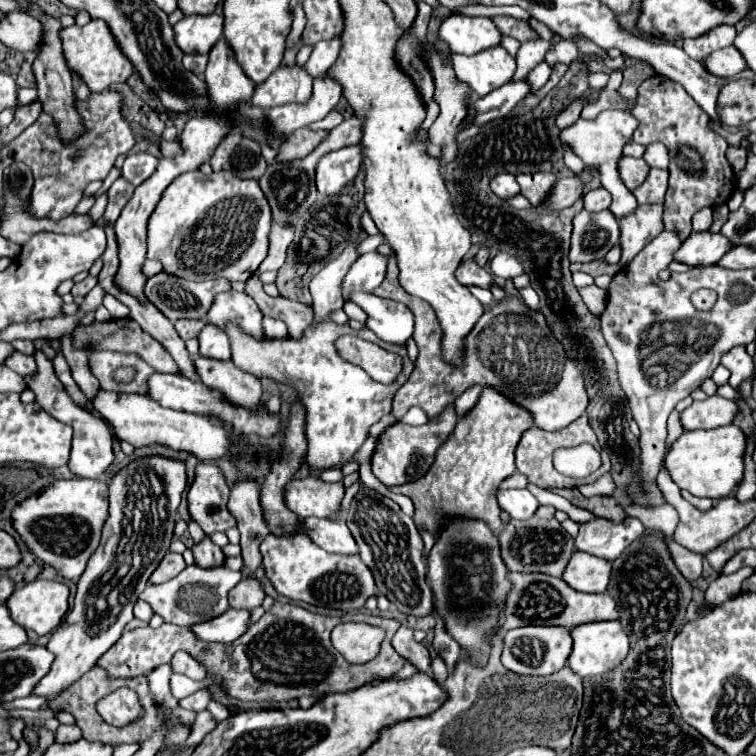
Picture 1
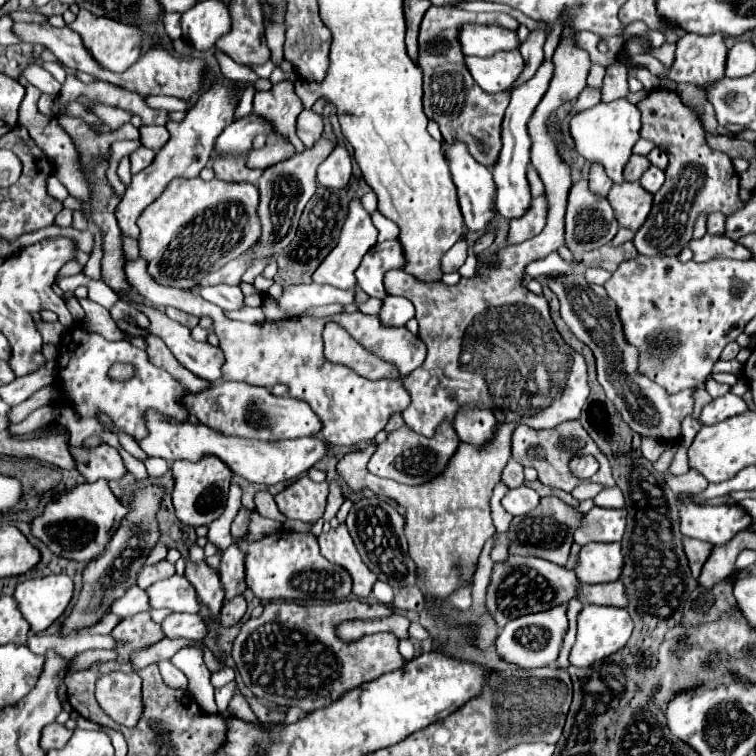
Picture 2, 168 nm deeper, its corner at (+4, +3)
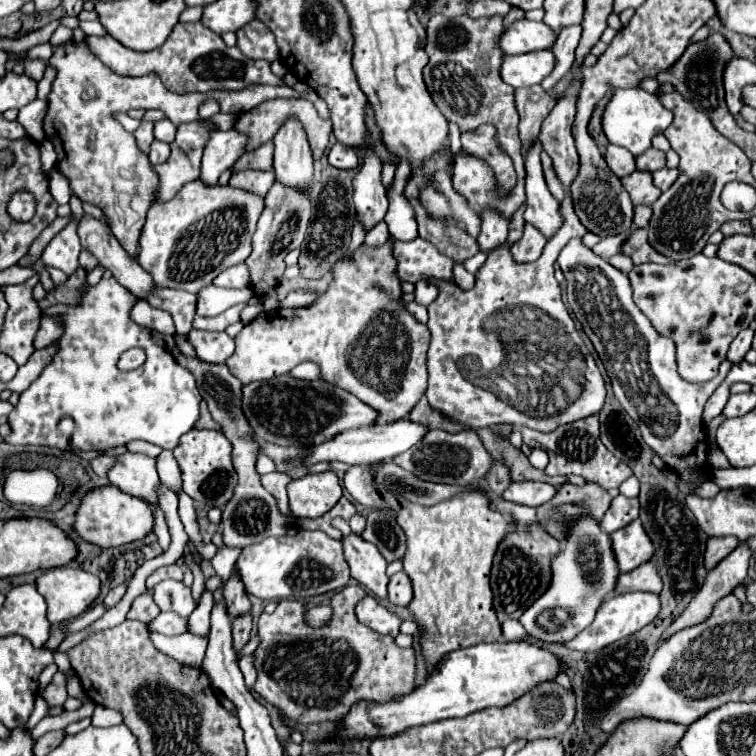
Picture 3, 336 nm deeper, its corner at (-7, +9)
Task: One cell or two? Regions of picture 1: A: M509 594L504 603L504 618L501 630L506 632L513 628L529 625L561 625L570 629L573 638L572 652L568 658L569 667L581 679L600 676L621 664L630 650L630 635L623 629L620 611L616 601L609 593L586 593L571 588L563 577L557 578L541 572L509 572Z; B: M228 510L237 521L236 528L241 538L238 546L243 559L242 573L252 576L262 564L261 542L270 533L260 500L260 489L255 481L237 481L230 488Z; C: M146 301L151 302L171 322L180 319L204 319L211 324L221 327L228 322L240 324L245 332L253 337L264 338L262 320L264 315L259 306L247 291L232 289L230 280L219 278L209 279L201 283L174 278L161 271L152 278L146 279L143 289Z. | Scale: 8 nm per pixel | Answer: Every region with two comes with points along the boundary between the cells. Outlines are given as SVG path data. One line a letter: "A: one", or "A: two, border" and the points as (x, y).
A: two, border (619, 619), (588, 621), (574, 625), (570, 629)
B: one
C: two, border (231, 289), (220, 291), (214, 296), (206, 312), (205, 319)

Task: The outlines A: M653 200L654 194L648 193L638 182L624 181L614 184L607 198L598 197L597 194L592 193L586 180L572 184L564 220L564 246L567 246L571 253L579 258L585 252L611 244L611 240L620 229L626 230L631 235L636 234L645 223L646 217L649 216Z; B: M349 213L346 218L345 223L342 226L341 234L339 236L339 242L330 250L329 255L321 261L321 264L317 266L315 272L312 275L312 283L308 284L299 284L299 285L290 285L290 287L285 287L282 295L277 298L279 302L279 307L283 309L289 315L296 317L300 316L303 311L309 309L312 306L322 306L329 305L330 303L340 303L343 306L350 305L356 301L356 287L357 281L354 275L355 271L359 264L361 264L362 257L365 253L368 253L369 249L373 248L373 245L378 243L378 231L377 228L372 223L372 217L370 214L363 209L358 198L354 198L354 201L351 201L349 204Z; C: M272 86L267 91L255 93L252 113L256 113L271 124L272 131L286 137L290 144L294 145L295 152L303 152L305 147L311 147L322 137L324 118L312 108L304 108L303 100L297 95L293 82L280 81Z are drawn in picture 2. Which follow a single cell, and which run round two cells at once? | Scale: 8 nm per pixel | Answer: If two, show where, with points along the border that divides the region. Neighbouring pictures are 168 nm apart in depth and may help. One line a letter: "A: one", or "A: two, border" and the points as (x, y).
A: two, border (607, 198), (614, 218), (621, 228)
B: two, border (312, 283), (316, 282), (339, 288), (353, 289)
C: two, border (303, 107), (295, 122), (295, 134), (305, 146)

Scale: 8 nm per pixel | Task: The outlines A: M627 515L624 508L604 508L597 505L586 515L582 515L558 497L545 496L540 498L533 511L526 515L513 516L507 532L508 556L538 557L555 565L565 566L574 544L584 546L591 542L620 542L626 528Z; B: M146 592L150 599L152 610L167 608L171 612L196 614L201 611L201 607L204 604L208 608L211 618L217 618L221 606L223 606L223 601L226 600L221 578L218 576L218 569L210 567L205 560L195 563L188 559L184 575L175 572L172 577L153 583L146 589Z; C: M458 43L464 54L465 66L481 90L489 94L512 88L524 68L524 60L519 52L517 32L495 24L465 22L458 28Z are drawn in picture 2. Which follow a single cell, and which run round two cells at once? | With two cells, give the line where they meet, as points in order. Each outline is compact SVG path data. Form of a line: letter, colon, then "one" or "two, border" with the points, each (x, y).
A: two, border (583, 515), (573, 534), (574, 543)
B: two, border (184, 575), (194, 590), (202, 604)
C: two, border (517, 50), (498, 51), (488, 56), (464, 56)

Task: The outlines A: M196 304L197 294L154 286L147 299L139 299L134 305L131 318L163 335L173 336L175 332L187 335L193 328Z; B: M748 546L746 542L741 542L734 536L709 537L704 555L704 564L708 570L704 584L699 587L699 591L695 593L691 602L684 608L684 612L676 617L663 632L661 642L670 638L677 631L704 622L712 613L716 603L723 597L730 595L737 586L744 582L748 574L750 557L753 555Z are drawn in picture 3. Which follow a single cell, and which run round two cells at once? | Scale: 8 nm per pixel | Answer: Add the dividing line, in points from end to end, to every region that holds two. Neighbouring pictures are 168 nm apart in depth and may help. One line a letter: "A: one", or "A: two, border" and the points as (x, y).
A: two, border (146, 300), (155, 306), (163, 308), (170, 315), (176, 331)
B: two, border (741, 542), (734, 550), (708, 570)

